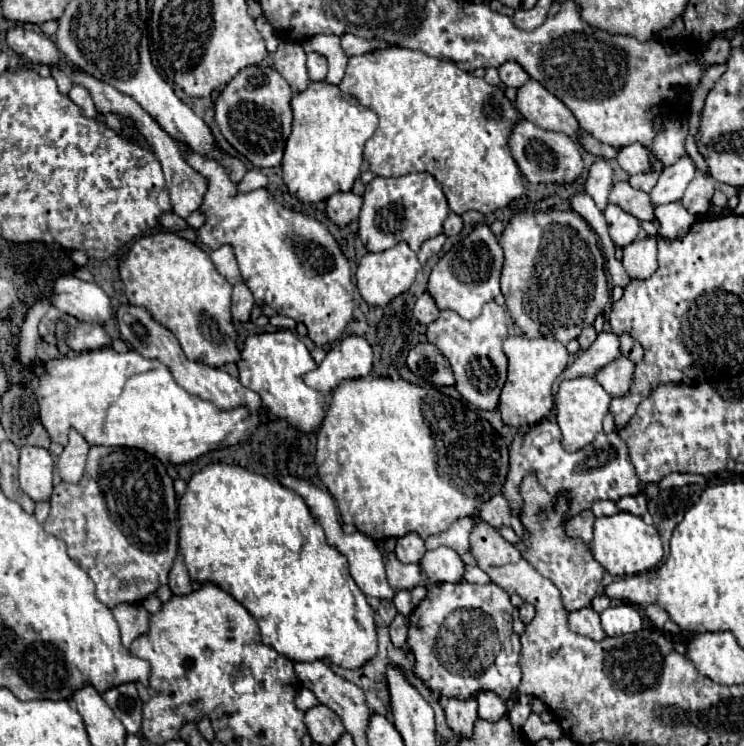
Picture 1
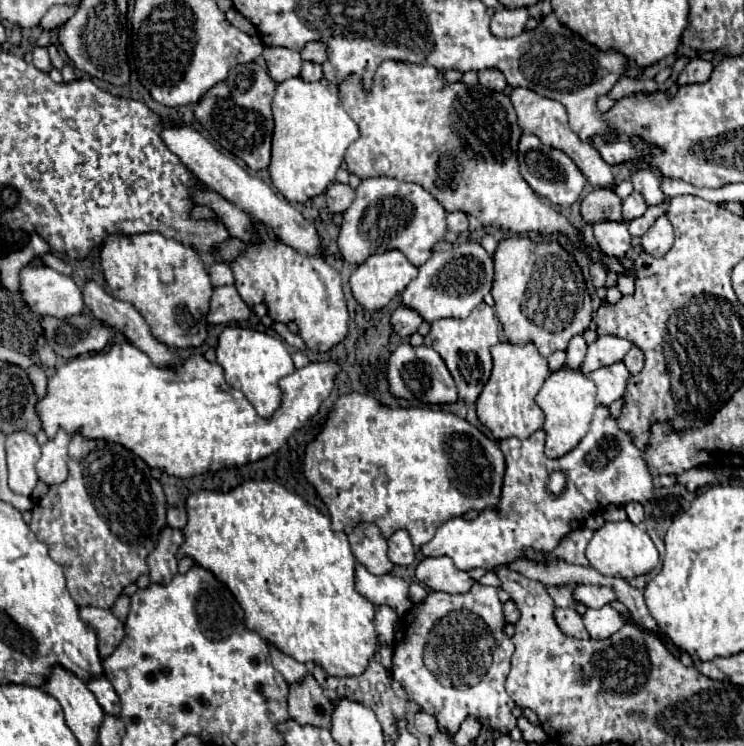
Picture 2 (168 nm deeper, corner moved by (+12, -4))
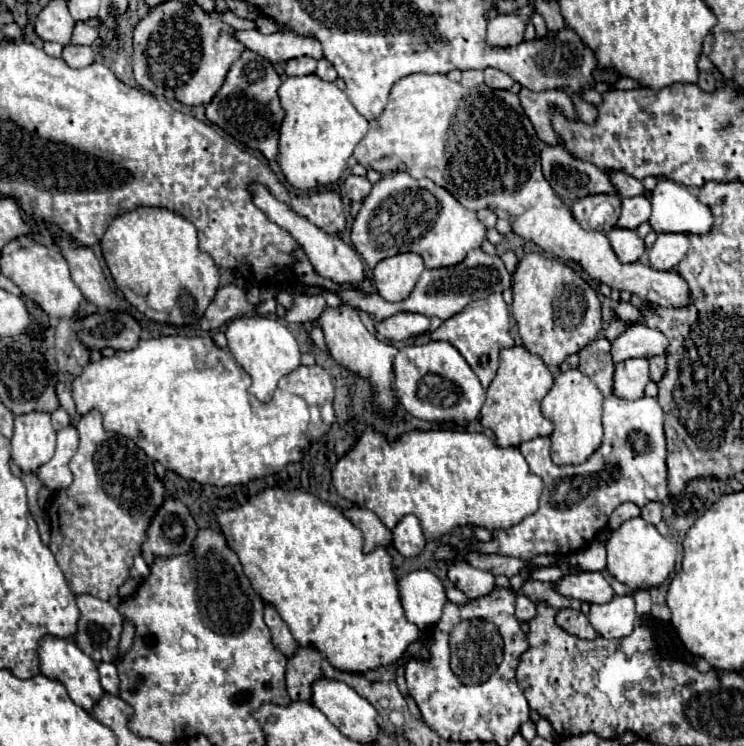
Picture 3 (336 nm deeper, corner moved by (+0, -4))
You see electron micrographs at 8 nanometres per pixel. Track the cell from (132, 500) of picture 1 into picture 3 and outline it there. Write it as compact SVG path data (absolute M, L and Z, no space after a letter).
M90 411L78 421L80 447L74 459L70 461L70 469L74 473L74 481L70 487L58 491L48 507L50 517L50 551L56 555L56 561L76 595L94 595L102 601L108 601L118 595L118 589L126 579L130 579L130 567L134 557L140 555L140 547L144 545L146 531L156 517L156 511L168 499L168 491L162 481L154 473L154 461L144 455L134 441L108 433L102 427L102 415L98 411Z

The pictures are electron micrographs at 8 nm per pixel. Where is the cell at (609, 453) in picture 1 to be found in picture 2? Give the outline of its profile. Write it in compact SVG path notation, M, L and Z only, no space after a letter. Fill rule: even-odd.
M598 405L590 431L586 437L572 449L568 455L560 459L548 459L544 455L544 439L546 433L540 429L528 439L520 441L516 437L500 441L500 449L506 457L506 475L504 475L504 485L502 485L502 501L500 501L500 511L494 513L492 509L482 511L474 521L466 521L462 517L450 519L444 525L438 527L436 535L432 541L428 541L422 547L422 553L426 557L440 557L446 555L454 561L456 567L462 571L470 571L474 567L482 567L486 571L494 569L496 565L510 563L512 559L524 555L526 549L534 551L552 551L570 531L582 527L586 519L598 511L602 511L608 505L626 505L630 501L646 503L654 495L654 477L644 461L644 453L632 443L630 433L622 431L616 423L616 419L610 415L606 405ZM554 471L562 471L566 477L566 485L560 493L548 491L548 481Z

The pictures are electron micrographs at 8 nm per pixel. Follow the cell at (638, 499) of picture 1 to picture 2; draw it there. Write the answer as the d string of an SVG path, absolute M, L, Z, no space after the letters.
M628 503L626 507L626 513L628 513L628 519L632 521L632 523L642 523L644 521L644 509L642 509L642 505L640 503Z

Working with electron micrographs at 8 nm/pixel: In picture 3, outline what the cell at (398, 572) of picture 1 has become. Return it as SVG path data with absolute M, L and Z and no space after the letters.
M350 507L344 513L362 533L364 533L364 553L374 551L376 547L384 547L388 549L392 545L392 531L384 527L384 523L368 509L360 509L360 507Z

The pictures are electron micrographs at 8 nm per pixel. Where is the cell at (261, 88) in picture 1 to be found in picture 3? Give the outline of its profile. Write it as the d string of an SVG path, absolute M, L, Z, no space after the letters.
M244 51L228 71L222 89L206 107L206 117L210 123L224 129L242 145L260 151L272 163L278 157L280 125L284 119L284 109L278 97L280 85L282 79L268 59L256 55L254 51Z

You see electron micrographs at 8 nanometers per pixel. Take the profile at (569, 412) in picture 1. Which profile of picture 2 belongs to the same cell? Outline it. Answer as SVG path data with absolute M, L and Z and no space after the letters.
M558 369L554 371L542 385L540 393L536 395L538 407L544 411L546 421L544 421L544 431L546 431L546 457L558 459L566 453L570 453L580 439L588 433L594 407L596 407L596 385L592 383L590 377L570 371L570 369Z

